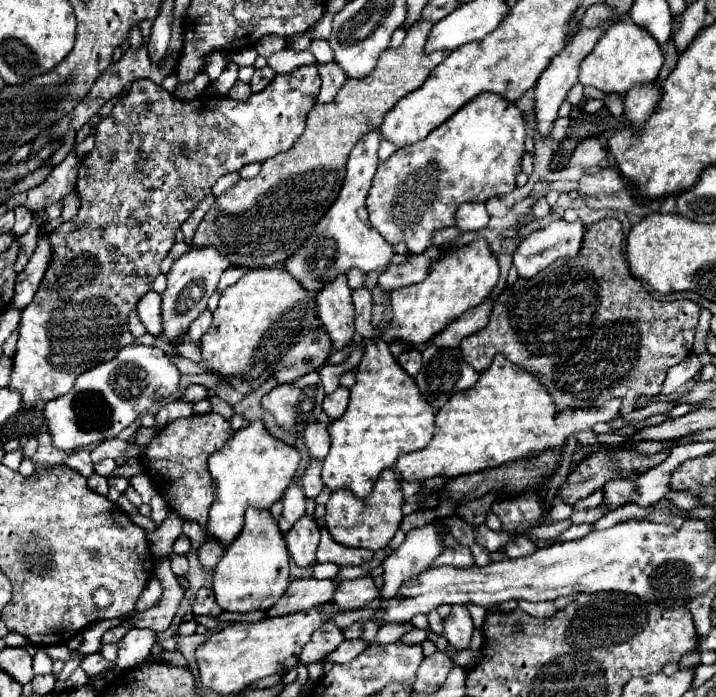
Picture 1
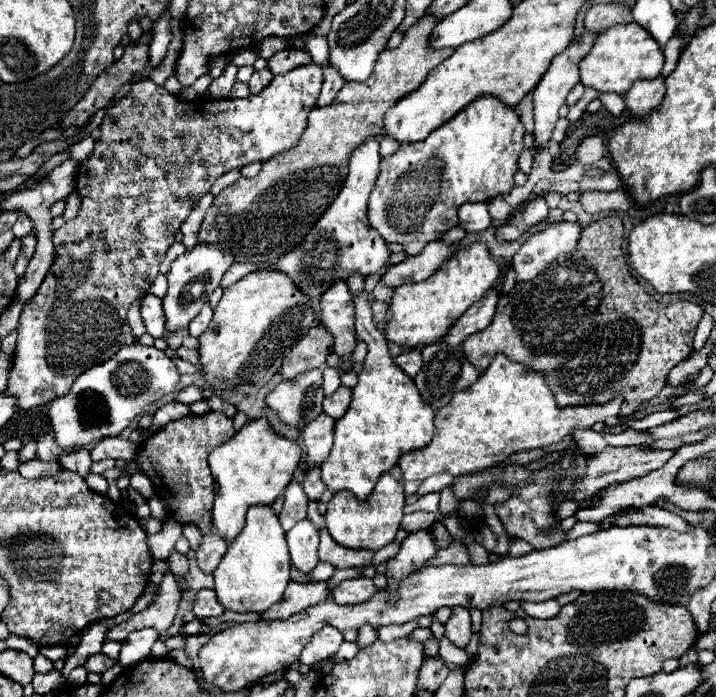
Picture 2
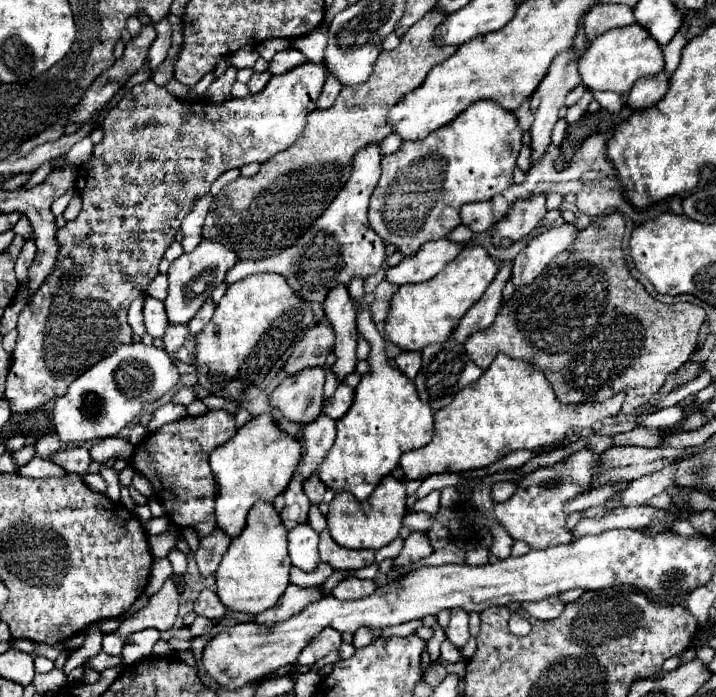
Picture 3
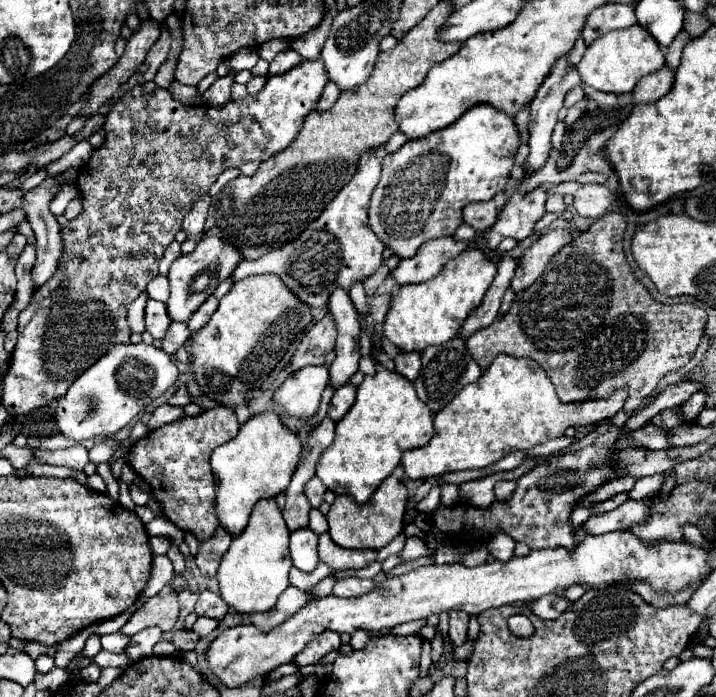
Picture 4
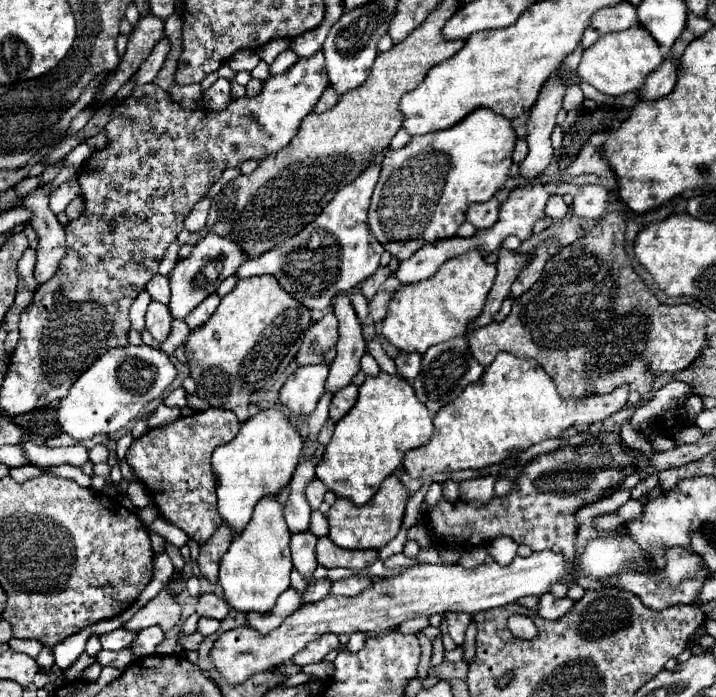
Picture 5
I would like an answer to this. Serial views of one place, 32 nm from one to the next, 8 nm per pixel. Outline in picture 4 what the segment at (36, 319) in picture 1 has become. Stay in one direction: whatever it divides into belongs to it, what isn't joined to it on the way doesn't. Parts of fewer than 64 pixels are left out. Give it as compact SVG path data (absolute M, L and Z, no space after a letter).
M304 60L302 64L294 66L292 70L280 74L280 76L270 76L266 86L254 94L254 96L246 96L246 98L240 98L240 100L230 100L226 102L224 106L220 108L212 108L208 104L198 104L198 106L186 106L178 100L174 100L170 96L168 90L164 88L158 88L154 82L144 82L144 84L138 84L134 86L130 92L126 92L110 110L110 114L106 116L106 122L104 122L104 144L98 146L90 160L80 168L78 172L78 190L80 190L80 196L84 200L84 208L80 212L78 218L70 220L66 228L62 228L62 238L64 238L64 252L60 256L60 262L58 262L58 268L56 268L56 274L46 282L42 284L34 296L32 296L32 302L28 304L28 308L24 308L24 312L20 312L20 318L18 318L18 342L16 342L16 348L12 352L12 360L10 360L10 368L8 368L8 374L4 376L4 392L2 392L2 398L4 398L4 404L8 404L8 412L12 414L28 414L30 410L34 408L40 408L40 406L46 406L50 404L52 400L60 398L66 394L68 386L78 378L82 376L94 362L98 362L104 354L108 354L114 346L118 344L128 344L130 342L130 326L126 322L126 312L128 312L128 306L132 304L132 300L136 300L144 290L146 290L146 284L158 274L158 262L164 254L164 250L170 246L170 242L174 240L176 232L182 228L182 220L184 216L190 212L194 200L198 194L208 194L210 186L216 182L216 178L228 170L228 168L240 168L242 164L246 162L266 162L270 156L286 150L294 140L296 136L300 134L302 126L304 126L304 120L306 116L316 110L316 104L318 104L318 98L322 94L322 88L324 84L328 82L328 74L326 74L326 68L324 68L324 62L322 60Z

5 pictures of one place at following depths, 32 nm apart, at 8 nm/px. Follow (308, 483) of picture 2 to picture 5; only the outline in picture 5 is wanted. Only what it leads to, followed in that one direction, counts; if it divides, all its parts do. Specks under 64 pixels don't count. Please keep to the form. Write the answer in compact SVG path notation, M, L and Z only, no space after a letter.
M314 478L314 480L306 486L306 498L308 498L308 502L310 502L310 506L312 506L314 510L318 510L320 504L324 502L324 494L326 494L326 488L324 488L324 484L322 484L318 478Z

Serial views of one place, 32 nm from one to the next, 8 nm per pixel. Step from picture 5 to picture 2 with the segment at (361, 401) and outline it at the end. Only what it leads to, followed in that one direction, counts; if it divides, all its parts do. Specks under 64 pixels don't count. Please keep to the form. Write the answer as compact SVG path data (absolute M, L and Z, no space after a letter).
M362 290L362 292L354 294L354 304L356 304L356 334L360 340L366 342L368 354L364 360L364 368L358 374L358 384L352 388L352 402L350 402L346 414L334 422L334 446L330 450L328 460L322 462L320 468L322 468L322 480L332 492L350 490L350 492L354 492L354 496L358 500L364 500L372 492L378 476L382 472L392 470L402 454L420 450L432 440L434 410L430 404L426 404L422 400L414 380L408 378L408 374L404 374L402 368L396 366L396 362L392 360L386 340L384 340L384 334L372 322L372 308L370 308L368 292Z

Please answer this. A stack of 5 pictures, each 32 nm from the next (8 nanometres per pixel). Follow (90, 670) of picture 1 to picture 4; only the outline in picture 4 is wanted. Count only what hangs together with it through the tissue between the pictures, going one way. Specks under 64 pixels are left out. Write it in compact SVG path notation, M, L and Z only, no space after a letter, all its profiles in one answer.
M102 650L98 656L94 656L92 662L96 662L98 668L102 668L102 670L108 666L120 666L120 668L128 666L128 660L124 660L124 654L110 654L106 650Z

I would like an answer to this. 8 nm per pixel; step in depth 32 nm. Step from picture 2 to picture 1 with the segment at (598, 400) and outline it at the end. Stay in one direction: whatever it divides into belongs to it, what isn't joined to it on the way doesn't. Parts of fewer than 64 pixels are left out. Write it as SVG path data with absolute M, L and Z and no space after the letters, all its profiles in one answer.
M616 218L594 222L588 226L584 248L576 260L556 262L534 278L518 278L512 286L500 290L488 326L462 340L460 350L464 360L476 372L482 372L498 352L504 354L512 364L520 364L520 368L542 382L558 410L604 406L618 398L622 400L620 414L626 416L632 412L632 396L654 396L660 392L668 368L680 364L692 352L700 306L692 300L654 300L642 282L630 274L622 242L624 232Z

